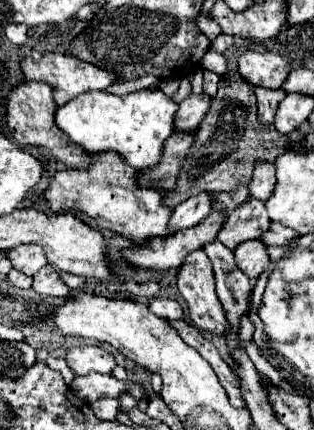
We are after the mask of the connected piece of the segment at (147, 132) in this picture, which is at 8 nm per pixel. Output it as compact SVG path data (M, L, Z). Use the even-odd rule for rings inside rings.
M139 90L127 96L115 96L109 92L85 92L55 112L55 126L63 130L77 146L87 152L107 152L113 150L121 160L137 170L155 166L163 142L175 132L173 116L177 104L157 90Z

